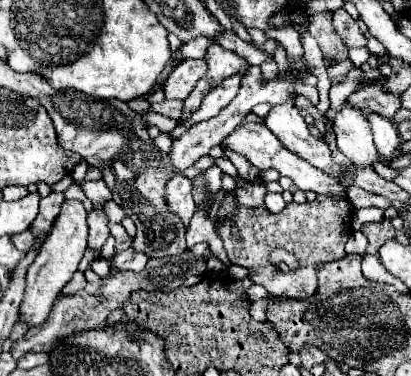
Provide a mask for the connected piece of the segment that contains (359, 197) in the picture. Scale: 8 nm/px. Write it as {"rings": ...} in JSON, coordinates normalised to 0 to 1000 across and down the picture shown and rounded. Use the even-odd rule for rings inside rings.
{"rings":[[[866,495],[847,500],[847,524],[856,529],[856,540],[866,556],[883,556],[905,548],[934,553],[934,548],[954,545],[946,529]]]}

